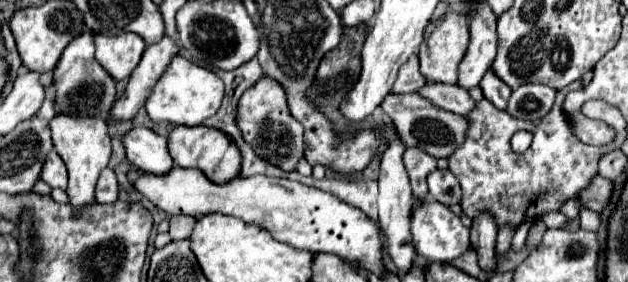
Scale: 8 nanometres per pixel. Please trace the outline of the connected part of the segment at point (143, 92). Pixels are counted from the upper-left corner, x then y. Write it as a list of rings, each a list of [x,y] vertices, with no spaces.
[[[167,35],[159,43],[145,47],[141,63],[129,77],[125,93],[121,95],[121,99],[117,99],[113,107],[113,117],[121,121],[131,119],[145,105],[147,97],[151,95],[151,89],[155,87],[157,77],[165,73],[167,65],[177,55],[179,55],[179,45]]]

